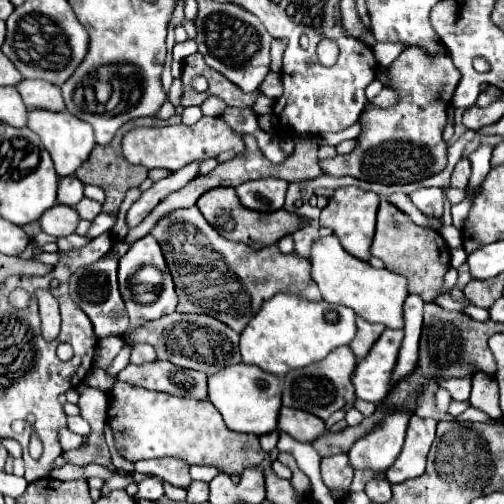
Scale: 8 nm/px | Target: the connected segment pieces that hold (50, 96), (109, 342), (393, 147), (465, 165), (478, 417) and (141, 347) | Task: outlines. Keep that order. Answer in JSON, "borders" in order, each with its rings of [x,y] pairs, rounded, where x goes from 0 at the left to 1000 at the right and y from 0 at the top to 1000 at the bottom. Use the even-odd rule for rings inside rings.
{"borders":[[[[46,157],[34,169],[38,188],[54,216],[93,216],[93,220],[129,220],[121,177],[85,157]]],[[[224,665],[224,669],[208,669],[196,677],[192,685],[192,700],[188,700],[188,724],[208,732],[220,724],[220,716],[232,708],[232,700],[240,696],[240,688],[248,685],[240,665]]],[[[812,93],[768,133],[764,145],[772,153],[772,173],[780,181],[788,181],[792,200],[768,216],[728,212],[712,236],[716,264],[708,272],[708,292],[692,308],[669,308],[665,315],[637,315],[633,331],[641,335],[641,343],[669,347],[669,351],[696,347],[696,351],[724,355],[724,359],[784,367],[784,363],[835,359],[843,351],[871,343],[883,331],[887,284],[875,276],[875,260],[887,248],[887,228],[883,228],[883,240],[859,240],[859,224],[875,224],[871,232],[879,236],[879,224],[887,224],[887,192],[899,192],[899,181],[903,181],[907,165],[915,161],[915,145],[907,141],[907,133],[899,133],[895,109],[867,105],[863,113],[851,113],[839,97]]],[[[915,315],[915,319],[903,327],[903,335],[899,335],[895,371],[923,375],[927,363],[931,363],[931,351],[935,351],[935,323],[931,323],[931,315]]],[[[931,808],[927,813],[923,813],[915,823],[911,823],[905,829],[899,829],[897,835],[905,835],[911,839],[935,837],[952,837],[952,839],[968,839],[968,837],[982,837],[982,833],[974,831],[966,821],[958,819],[956,815],[950,815],[950,812],[940,808]]],[[[272,681],[264,685],[264,696],[260,696],[260,716],[280,724],[280,720],[292,720],[292,716],[308,716],[312,704],[304,696],[304,688],[296,688],[292,681]]]]}

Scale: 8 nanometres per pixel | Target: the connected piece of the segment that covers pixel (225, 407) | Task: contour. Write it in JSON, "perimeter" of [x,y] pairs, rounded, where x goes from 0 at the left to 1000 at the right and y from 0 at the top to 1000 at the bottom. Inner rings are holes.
{"perimeter":[[[486,720],[450,724],[415,748],[411,788],[435,812],[446,843],[458,855],[526,863],[550,851],[550,827],[558,812],[558,752],[542,740]]]}

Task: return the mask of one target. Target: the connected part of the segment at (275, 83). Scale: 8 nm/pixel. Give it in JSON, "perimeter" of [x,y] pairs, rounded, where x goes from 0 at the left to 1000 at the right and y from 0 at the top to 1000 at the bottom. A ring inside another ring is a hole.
{"perimeter":[[[538,141],[538,145],[526,153],[526,161],[518,165],[518,185],[530,188],[534,196],[542,196],[542,200],[550,200],[550,196],[558,192],[558,157],[554,157],[550,145]]]}

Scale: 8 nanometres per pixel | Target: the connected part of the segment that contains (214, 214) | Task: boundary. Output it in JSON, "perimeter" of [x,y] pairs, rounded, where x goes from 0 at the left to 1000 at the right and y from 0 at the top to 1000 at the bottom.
{"perimeter":[[[431,371],[411,379],[407,387],[395,391],[391,399],[395,419],[403,423],[403,431],[415,438],[415,446],[438,462],[446,474],[454,478],[470,478],[470,482],[486,482],[502,494],[518,494],[518,490],[534,490],[542,482],[550,482],[558,470],[565,466],[581,466],[589,454],[597,454],[597,446],[605,442],[605,435],[589,423],[573,423],[565,415],[554,415],[546,423],[502,423],[494,415],[486,415],[462,371]]]}

